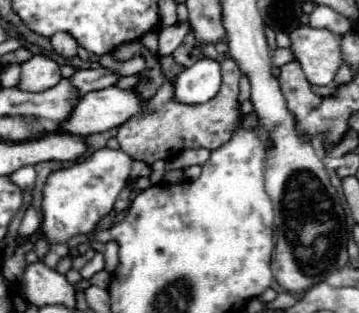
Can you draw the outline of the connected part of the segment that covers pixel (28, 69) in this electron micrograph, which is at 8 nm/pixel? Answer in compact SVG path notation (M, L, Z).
M44 54L32 56L22 64L22 76L18 88L28 92L42 92L60 82L60 64Z

